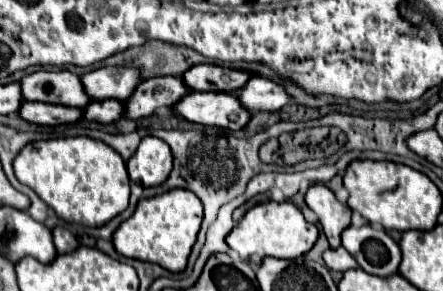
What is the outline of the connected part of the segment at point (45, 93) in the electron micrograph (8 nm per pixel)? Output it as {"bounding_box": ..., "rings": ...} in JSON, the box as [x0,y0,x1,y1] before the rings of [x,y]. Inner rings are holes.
{"bounding_box":[21,70,89,108],"rings":[[[41,70],[21,78],[21,94],[25,100],[47,102],[47,104],[65,104],[71,108],[83,108],[89,104],[81,88],[79,76],[69,70]]]}

